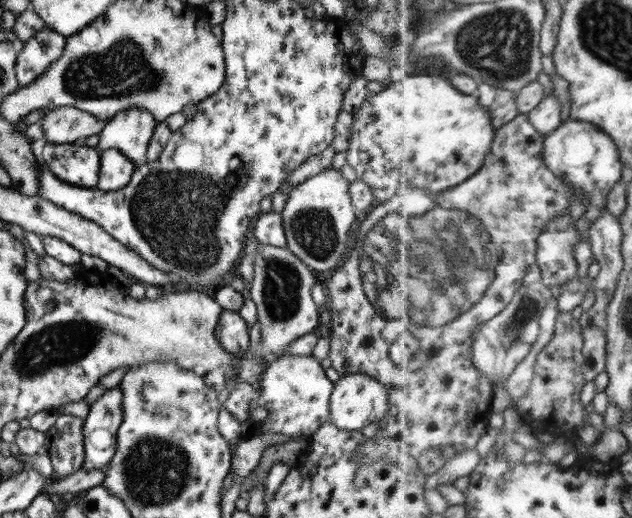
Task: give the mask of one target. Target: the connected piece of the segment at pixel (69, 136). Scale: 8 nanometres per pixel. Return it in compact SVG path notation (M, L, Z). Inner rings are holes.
M55 108L44 111L44 116L39 120L43 139L46 143L65 144L73 143L75 139L84 139L89 135L98 135L104 122L95 116L75 108Z

